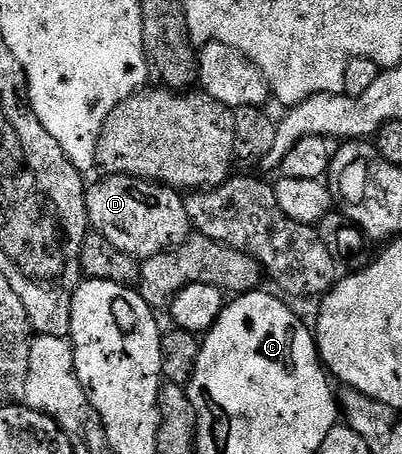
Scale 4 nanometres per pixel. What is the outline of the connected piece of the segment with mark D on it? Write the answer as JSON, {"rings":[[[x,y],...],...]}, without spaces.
{"rings":[[[107,175],[100,183],[87,187],[87,222],[98,234],[113,241],[117,249],[140,261],[181,246],[193,231],[184,196],[176,188],[165,187],[162,183],[151,183],[132,175]]]}

